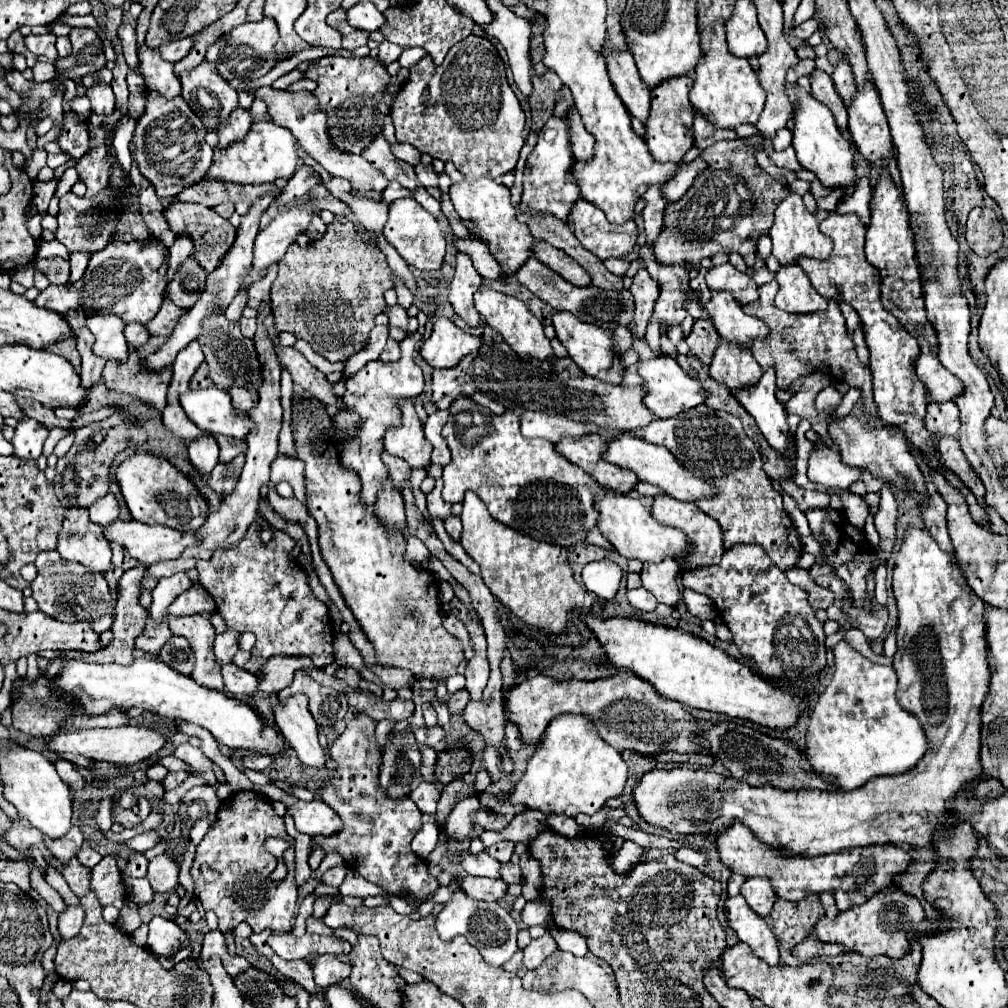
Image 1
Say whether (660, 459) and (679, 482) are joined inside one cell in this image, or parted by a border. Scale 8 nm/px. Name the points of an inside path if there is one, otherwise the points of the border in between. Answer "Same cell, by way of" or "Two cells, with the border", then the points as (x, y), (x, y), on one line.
Same cell, by way of (673, 470)

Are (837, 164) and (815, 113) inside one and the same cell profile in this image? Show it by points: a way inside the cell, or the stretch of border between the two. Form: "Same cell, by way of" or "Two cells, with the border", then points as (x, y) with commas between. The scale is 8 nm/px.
Same cell, by way of (828, 150)

